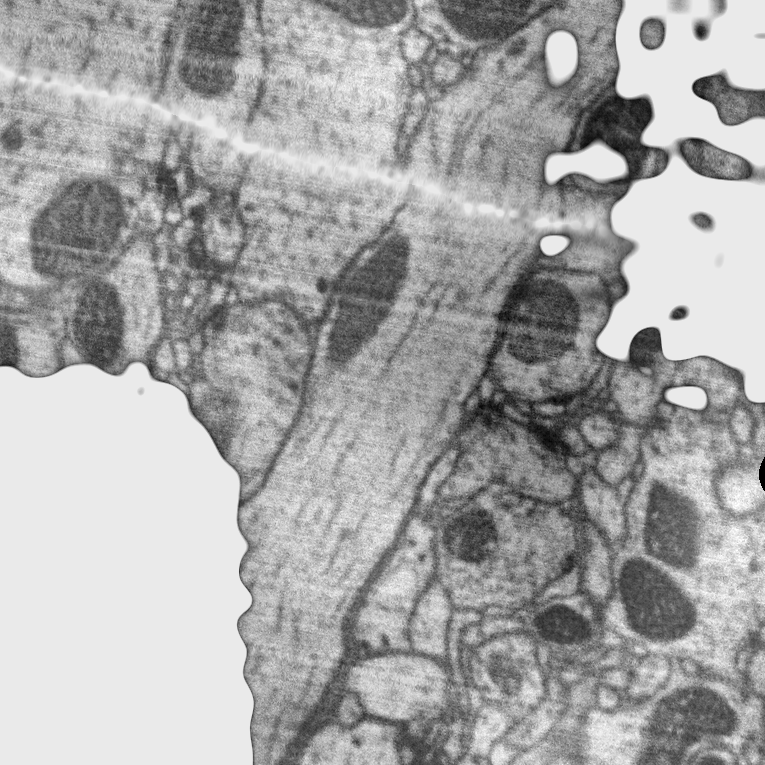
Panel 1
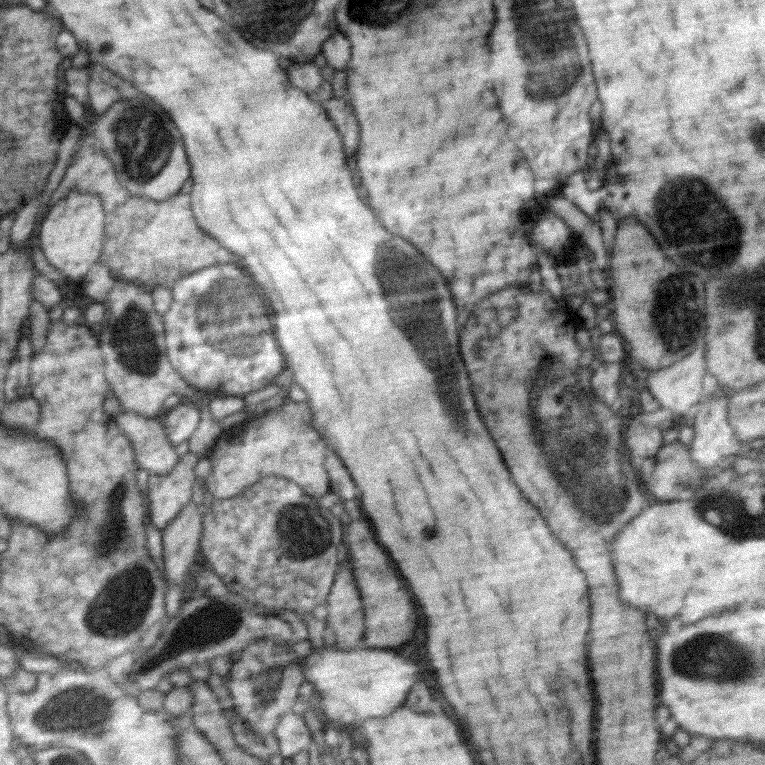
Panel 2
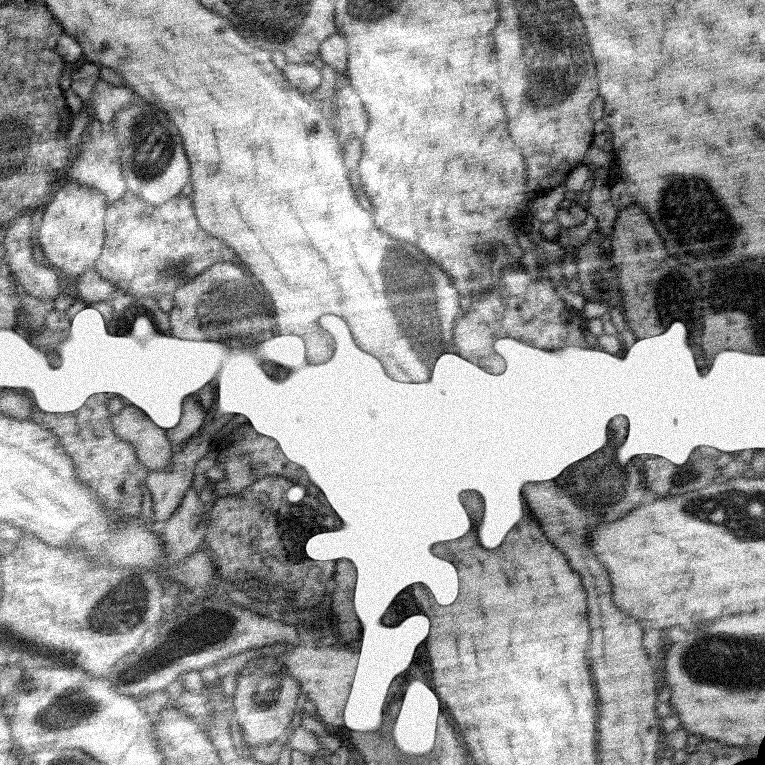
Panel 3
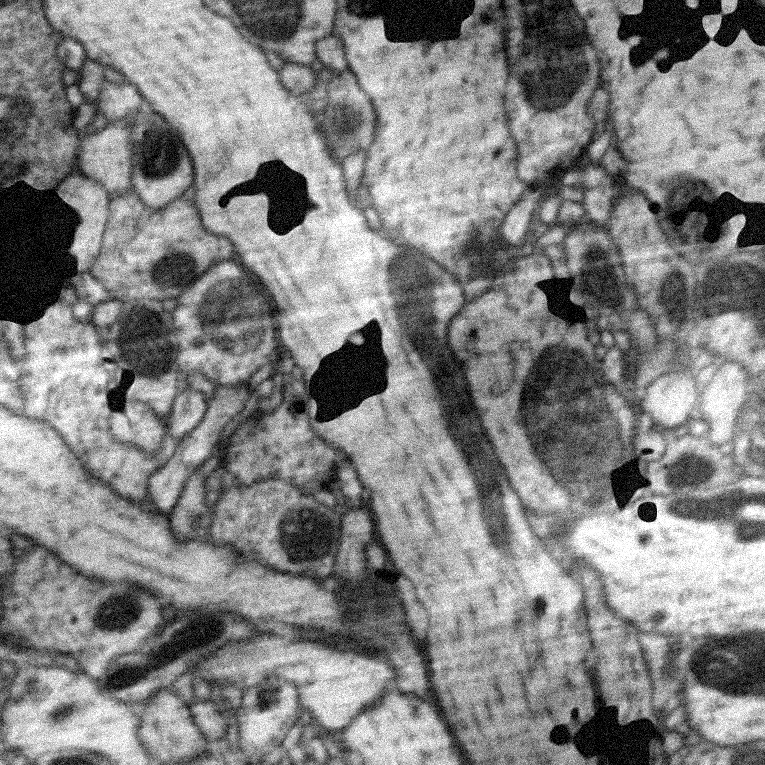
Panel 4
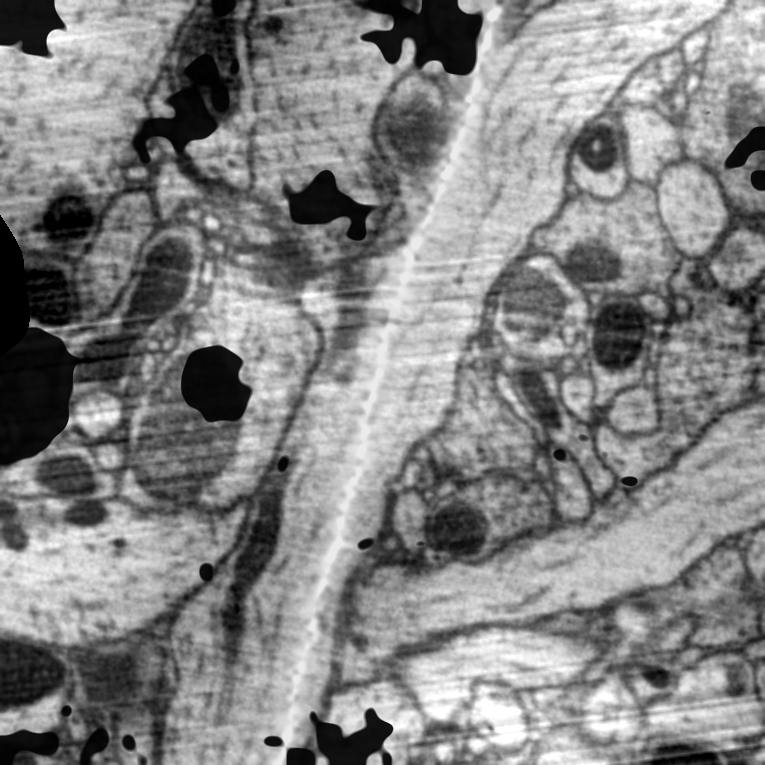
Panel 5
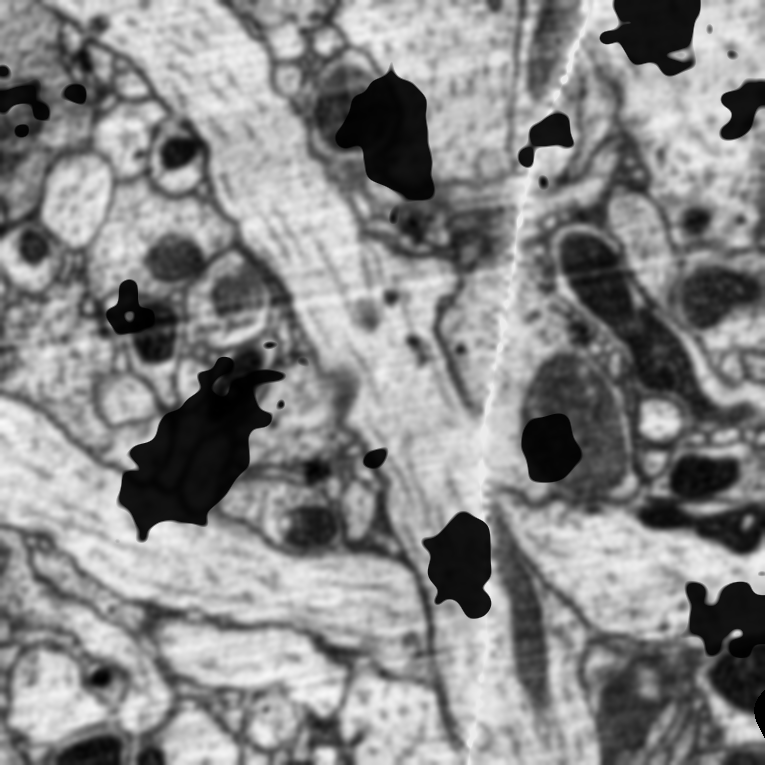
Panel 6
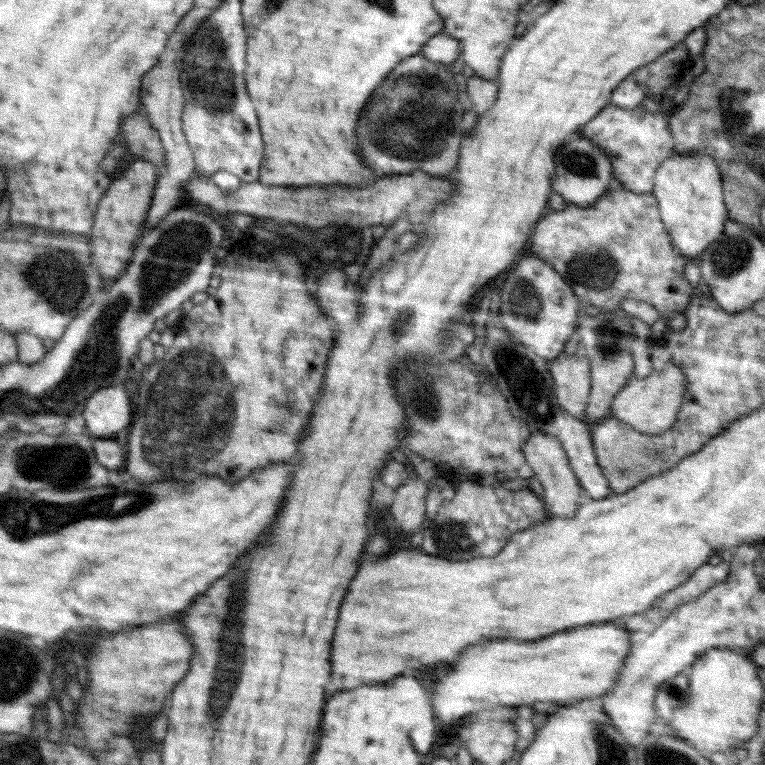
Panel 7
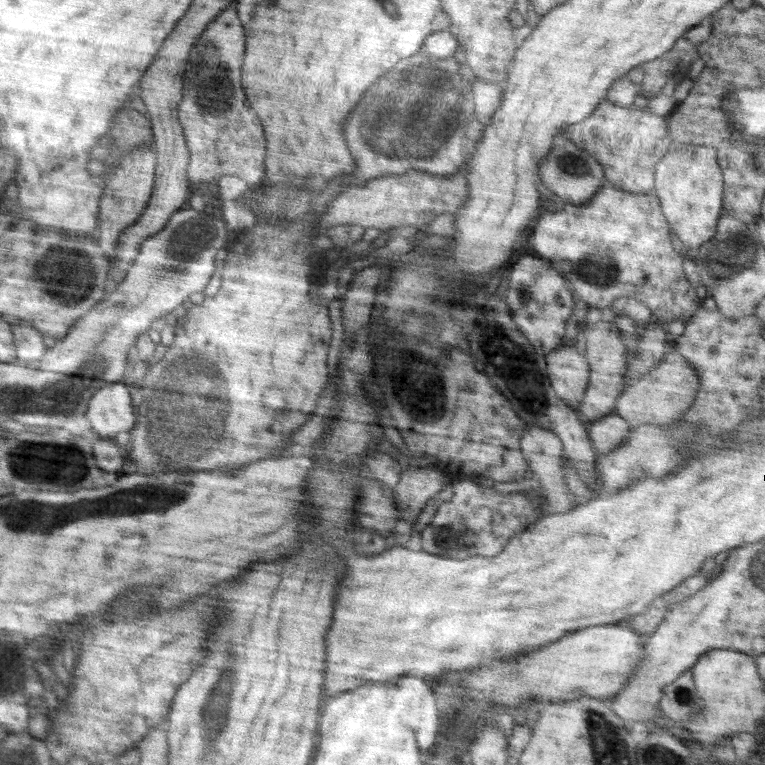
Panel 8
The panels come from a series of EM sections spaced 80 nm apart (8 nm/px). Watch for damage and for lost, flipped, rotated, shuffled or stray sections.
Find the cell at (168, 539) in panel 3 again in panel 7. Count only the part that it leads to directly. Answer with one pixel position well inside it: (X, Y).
(562, 492)

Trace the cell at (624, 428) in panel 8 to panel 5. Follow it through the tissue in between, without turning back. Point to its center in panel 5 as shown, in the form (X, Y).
(705, 370)

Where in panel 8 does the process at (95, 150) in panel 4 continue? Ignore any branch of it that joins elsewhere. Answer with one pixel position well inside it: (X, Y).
(628, 142)

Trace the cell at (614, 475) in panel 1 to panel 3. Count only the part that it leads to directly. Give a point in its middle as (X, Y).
(152, 447)

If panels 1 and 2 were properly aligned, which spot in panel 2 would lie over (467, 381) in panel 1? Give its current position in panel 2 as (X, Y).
(307, 378)

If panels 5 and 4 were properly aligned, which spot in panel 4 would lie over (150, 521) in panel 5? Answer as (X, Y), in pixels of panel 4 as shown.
(612, 514)

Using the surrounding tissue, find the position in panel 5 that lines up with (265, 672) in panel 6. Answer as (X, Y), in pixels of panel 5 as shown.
(503, 675)

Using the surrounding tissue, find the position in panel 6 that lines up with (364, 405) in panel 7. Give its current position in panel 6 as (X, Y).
(402, 395)

